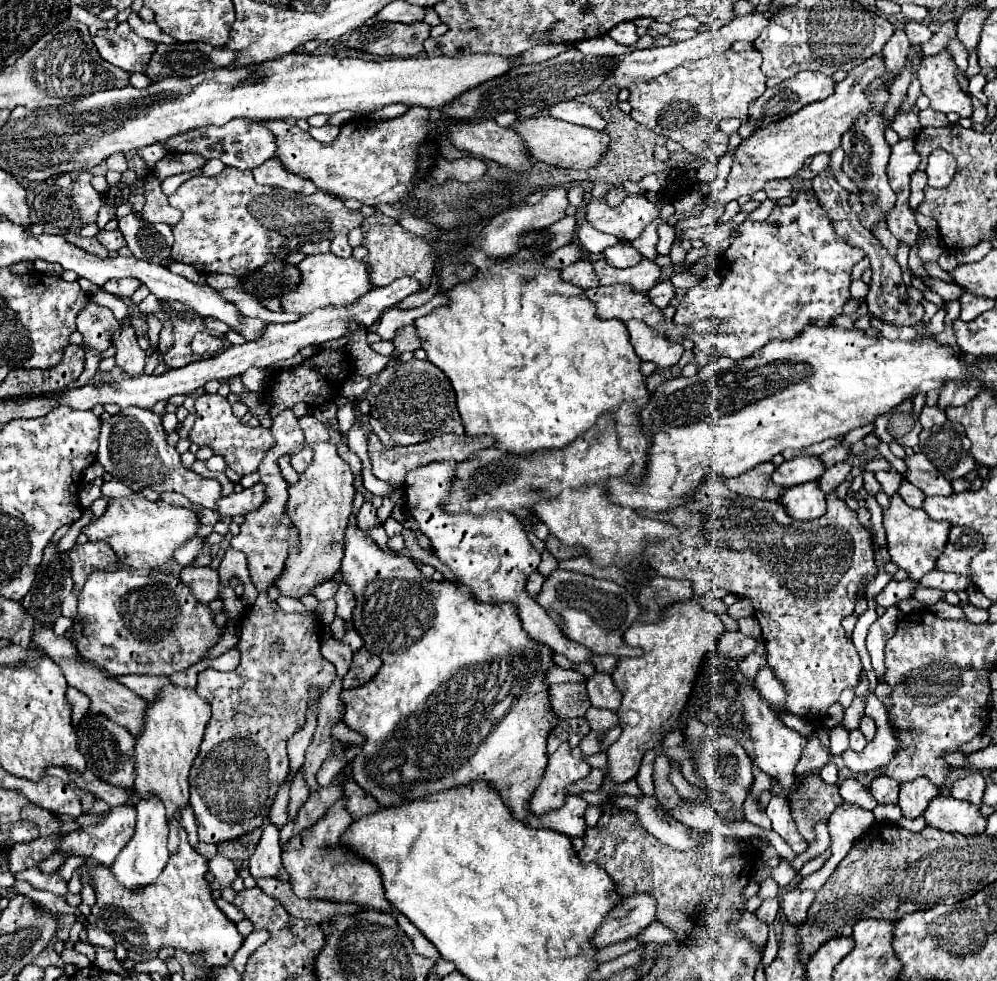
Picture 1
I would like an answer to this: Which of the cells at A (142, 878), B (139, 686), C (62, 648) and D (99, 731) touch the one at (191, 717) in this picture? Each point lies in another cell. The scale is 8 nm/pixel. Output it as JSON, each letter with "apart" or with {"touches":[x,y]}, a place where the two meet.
{"A":{"touches":[160,800]},"B":{"touches":[157,690]},"C":{"touches":[142,719]},"D":{"touches":[133,764]}}

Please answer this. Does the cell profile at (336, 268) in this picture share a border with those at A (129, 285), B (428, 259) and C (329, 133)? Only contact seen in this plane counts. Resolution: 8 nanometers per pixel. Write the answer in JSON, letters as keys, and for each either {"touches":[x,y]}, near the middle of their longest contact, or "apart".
{"A":"apart","B":{"touches":[369,272]},"C":"apart"}

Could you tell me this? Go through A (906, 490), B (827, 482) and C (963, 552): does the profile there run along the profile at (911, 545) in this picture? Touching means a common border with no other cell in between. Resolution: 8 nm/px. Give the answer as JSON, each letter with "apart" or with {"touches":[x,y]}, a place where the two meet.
{"A":{"touches":[907,503]},"B":"apart","C":{"touches":[942,547]}}

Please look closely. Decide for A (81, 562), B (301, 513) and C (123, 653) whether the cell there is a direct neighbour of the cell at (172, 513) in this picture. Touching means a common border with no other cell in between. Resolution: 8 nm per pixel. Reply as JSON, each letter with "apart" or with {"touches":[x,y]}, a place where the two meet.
{"A":{"touches":[110,546]},"B":"apart","C":{"touches":[141,571]}}

